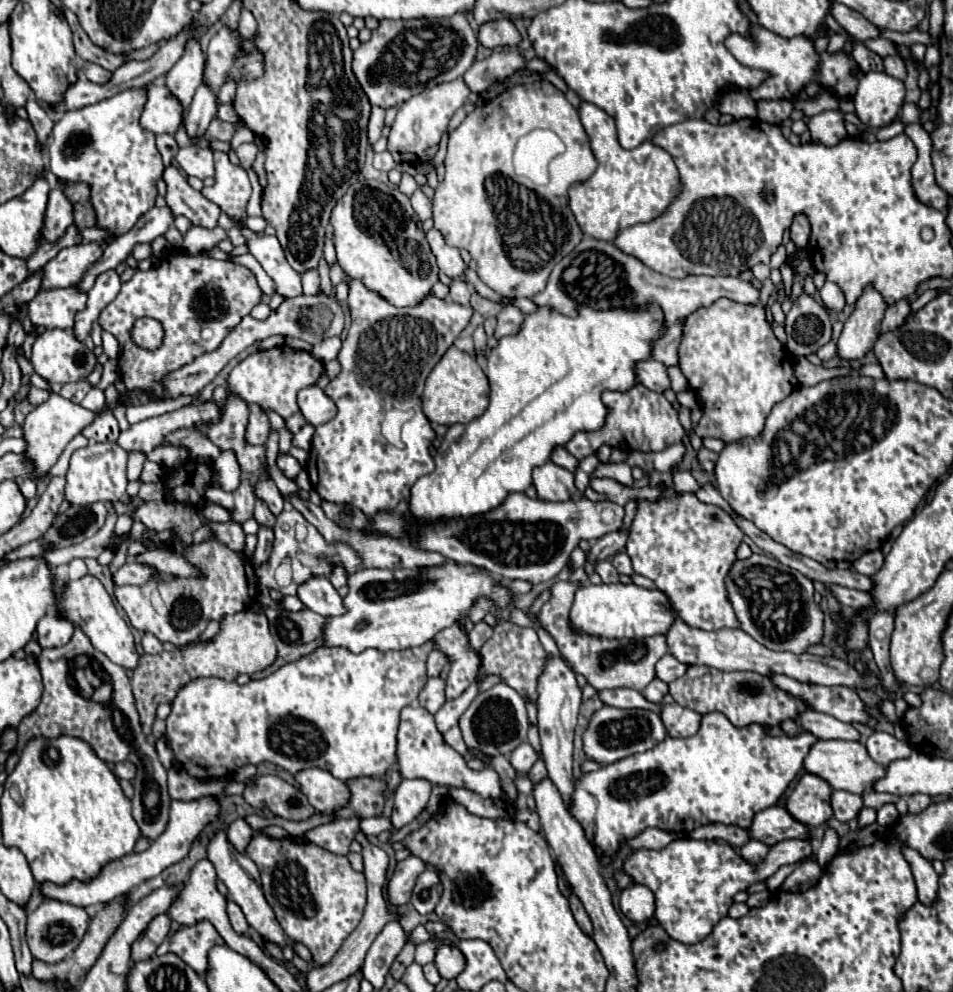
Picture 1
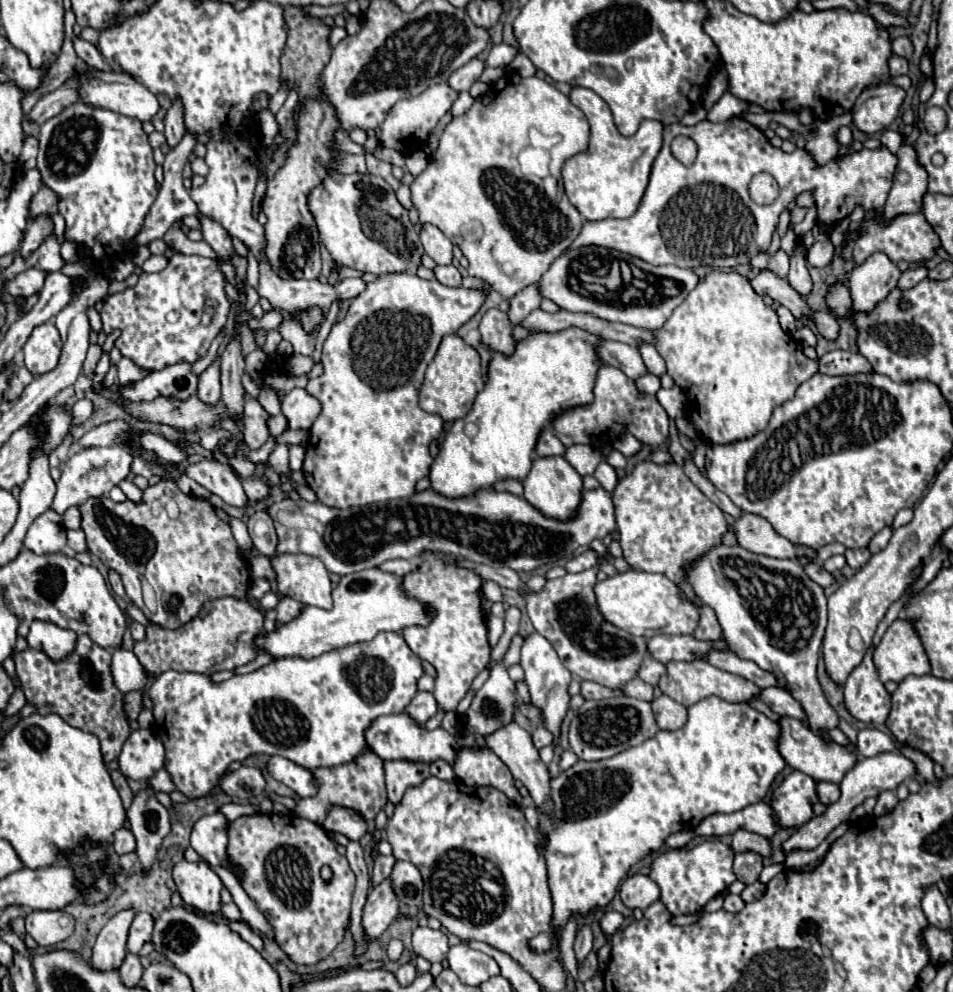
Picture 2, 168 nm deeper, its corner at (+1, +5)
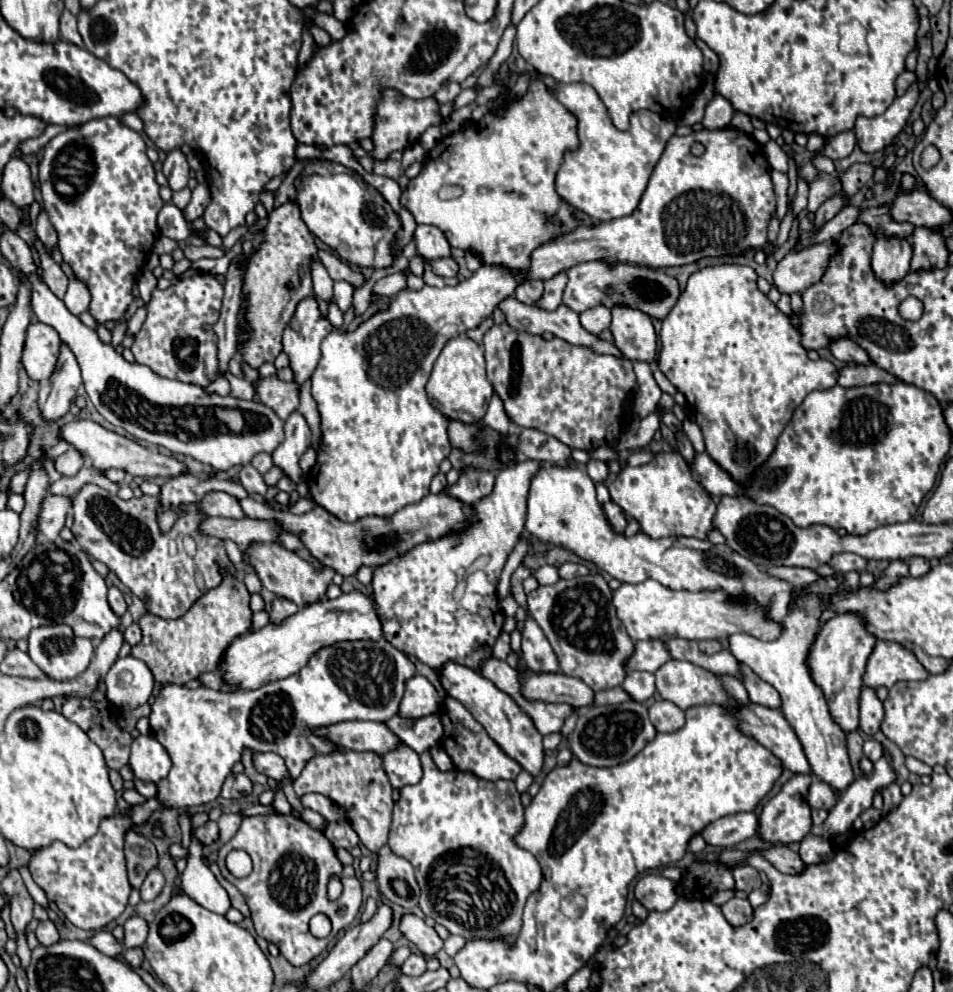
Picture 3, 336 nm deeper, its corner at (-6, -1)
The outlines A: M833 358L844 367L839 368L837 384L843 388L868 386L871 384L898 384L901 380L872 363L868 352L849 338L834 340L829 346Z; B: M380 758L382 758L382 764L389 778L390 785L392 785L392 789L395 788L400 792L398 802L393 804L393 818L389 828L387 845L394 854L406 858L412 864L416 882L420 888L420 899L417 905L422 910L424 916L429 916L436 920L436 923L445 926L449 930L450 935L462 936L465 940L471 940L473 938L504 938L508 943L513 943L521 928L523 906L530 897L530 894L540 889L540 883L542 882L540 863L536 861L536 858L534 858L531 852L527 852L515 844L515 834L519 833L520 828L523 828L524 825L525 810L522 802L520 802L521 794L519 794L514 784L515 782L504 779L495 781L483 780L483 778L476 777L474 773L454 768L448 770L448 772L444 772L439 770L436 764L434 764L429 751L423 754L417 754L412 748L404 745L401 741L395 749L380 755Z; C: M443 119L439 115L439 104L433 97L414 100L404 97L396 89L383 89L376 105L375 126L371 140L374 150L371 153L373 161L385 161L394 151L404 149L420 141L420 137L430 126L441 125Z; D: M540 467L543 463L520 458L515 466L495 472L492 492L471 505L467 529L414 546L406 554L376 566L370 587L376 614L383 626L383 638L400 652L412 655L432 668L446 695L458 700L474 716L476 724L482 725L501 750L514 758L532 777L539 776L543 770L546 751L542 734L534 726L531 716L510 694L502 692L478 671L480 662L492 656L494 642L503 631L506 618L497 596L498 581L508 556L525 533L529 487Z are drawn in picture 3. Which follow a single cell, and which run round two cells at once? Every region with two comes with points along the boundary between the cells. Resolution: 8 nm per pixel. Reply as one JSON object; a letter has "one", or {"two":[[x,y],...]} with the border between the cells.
{"A":{"two":[[872,364],[851,363],[844,365]]},"B":{"two":[[419,754],[422,771],[421,777],[417,782],[406,784],[399,790]]},"C":"one","D":{"two":[[435,671],[449,660],[466,665],[477,671]]}}

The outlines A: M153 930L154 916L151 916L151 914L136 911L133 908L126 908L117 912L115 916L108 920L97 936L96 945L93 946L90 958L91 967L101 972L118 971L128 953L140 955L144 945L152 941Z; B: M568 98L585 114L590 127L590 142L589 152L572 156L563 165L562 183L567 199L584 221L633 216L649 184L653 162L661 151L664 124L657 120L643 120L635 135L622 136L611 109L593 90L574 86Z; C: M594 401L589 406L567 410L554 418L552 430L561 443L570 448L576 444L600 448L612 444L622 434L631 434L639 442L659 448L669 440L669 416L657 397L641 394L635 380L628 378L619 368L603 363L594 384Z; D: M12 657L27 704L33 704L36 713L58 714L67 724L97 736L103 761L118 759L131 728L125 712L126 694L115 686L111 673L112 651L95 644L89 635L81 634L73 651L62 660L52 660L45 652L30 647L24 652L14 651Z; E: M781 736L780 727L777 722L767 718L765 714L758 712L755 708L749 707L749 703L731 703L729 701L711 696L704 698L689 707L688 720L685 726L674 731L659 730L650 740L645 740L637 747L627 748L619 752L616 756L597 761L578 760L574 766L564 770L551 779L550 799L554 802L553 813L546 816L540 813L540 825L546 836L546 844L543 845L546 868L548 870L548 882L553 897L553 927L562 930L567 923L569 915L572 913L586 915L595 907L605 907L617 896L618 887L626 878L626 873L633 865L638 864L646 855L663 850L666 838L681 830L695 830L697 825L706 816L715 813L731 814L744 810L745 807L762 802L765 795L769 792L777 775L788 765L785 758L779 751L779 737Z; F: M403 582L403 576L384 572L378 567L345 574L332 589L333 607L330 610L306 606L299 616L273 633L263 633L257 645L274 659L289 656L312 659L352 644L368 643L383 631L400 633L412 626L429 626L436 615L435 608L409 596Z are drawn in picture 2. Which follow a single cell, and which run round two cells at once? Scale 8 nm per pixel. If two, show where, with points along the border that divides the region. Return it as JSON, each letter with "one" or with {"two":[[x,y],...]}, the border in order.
{"A":{"two":[[138,911],[128,928],[126,939],[126,950],[128,952]]},"B":"one","C":"one","D":"one","E":"one","F":"one"}

